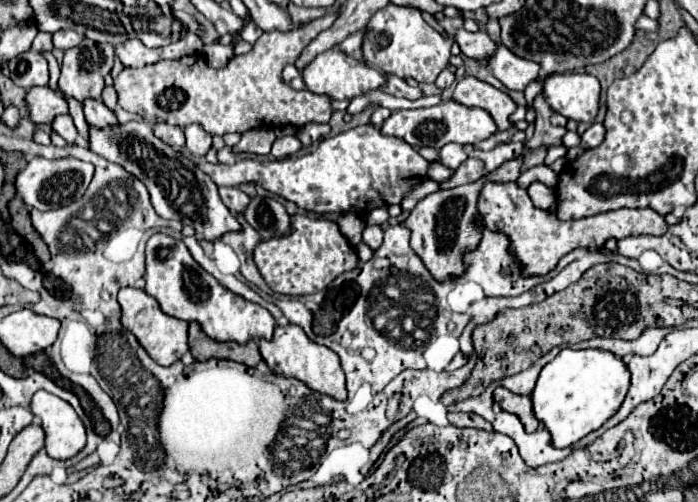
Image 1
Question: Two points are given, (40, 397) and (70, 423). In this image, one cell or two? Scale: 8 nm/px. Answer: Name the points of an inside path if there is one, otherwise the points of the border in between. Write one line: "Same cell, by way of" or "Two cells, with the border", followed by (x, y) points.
Same cell, by way of (53, 414)

